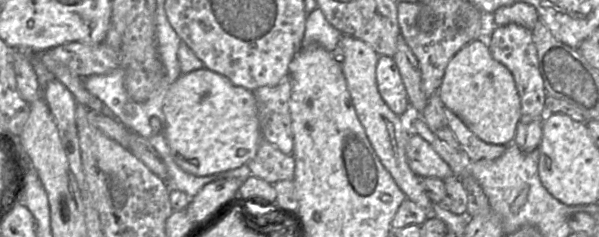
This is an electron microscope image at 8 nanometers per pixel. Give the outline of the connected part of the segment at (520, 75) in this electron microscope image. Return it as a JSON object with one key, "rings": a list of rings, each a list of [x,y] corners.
{"rings":[[[515,23],[498,26],[492,34],[489,50],[493,59],[507,67],[513,75],[521,103],[520,123],[544,120],[547,112],[546,92],[539,71],[537,49],[532,40],[532,31]]]}

